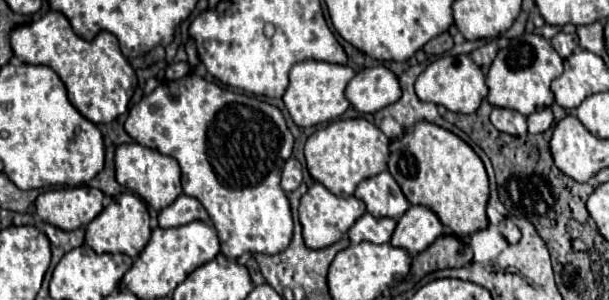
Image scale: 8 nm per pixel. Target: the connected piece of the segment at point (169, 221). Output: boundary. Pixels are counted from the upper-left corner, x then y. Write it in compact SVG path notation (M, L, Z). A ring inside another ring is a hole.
M179 195L169 207L165 207L159 213L159 227L179 227L191 221L209 221L207 211L201 207L201 203L189 195Z

